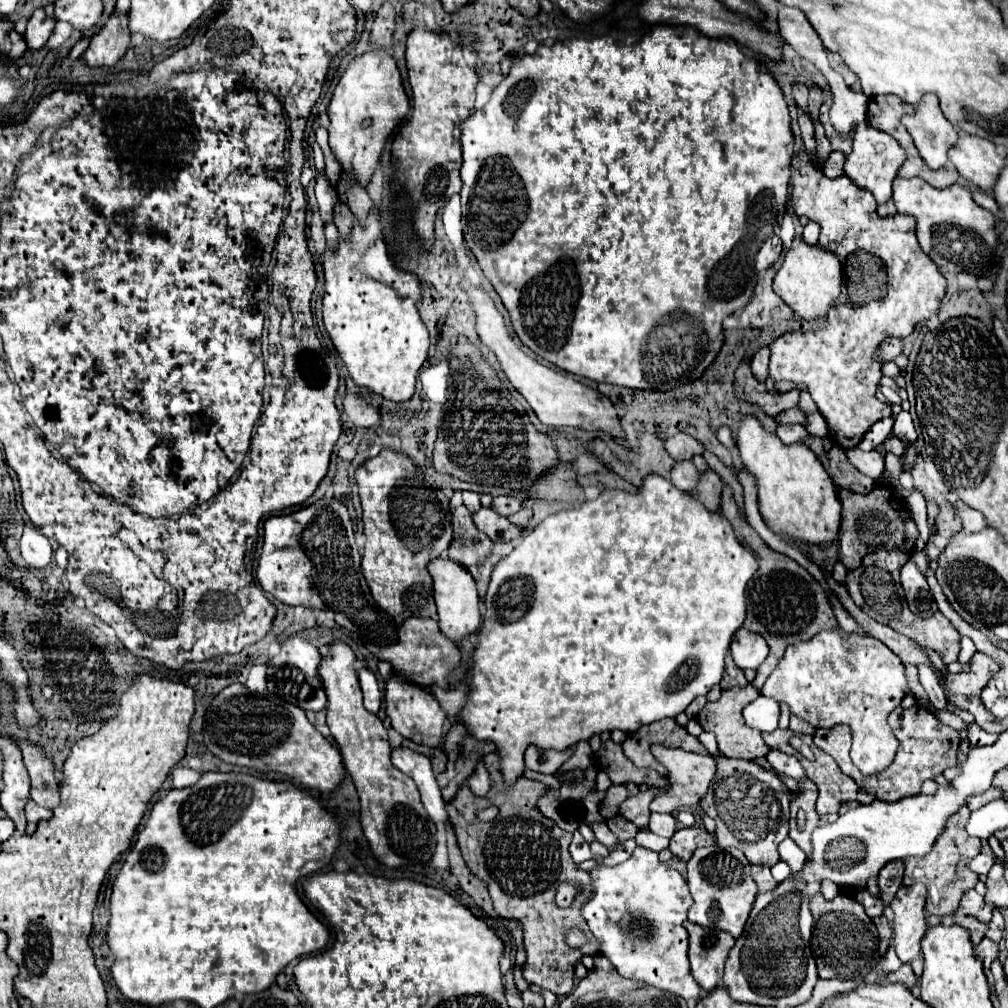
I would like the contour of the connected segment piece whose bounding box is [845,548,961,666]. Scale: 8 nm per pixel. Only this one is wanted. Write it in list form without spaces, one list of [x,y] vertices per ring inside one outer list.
[[[893,548],[889,550],[877,550],[867,554],[861,560],[861,566],[855,570],[847,572],[847,580],[845,580],[845,588],[851,594],[851,598],[855,600],[855,604],[873,620],[891,626],[893,630],[901,632],[903,636],[919,642],[925,648],[935,650],[941,658],[943,664],[949,666],[951,662],[957,660],[959,656],[959,632],[955,630],[955,626],[949,622],[949,618],[945,618],[941,612],[935,612],[933,618],[921,620],[919,616],[915,616],[913,612],[909,612],[905,596],[903,596],[903,588],[901,588],[901,580],[899,580],[899,572],[903,568],[903,564],[909,560],[909,554],[903,552],[901,548]]]

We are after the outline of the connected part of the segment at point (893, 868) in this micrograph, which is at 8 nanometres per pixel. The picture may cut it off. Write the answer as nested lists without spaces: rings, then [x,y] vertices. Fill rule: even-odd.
[[[903,860],[889,862],[877,876],[877,884],[881,892],[887,896],[893,896],[899,890],[901,880],[903,880]]]

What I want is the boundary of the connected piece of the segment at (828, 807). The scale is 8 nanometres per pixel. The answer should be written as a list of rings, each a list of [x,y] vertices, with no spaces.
[[[833,758],[829,760],[805,760],[805,768],[809,778],[819,788],[817,798],[817,812],[823,816],[827,812],[839,812],[841,804],[847,800],[855,800],[859,804],[869,804],[873,800],[871,794],[863,792],[855,780],[851,780],[847,774],[839,770]]]

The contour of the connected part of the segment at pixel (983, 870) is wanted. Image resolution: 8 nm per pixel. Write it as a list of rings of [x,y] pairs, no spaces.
[[[977,854],[973,860],[969,860],[969,868],[973,870],[973,872],[977,872],[979,876],[985,876],[989,870],[991,870],[991,866],[993,866],[993,862],[995,862],[995,858],[993,856],[989,856],[989,854]]]

